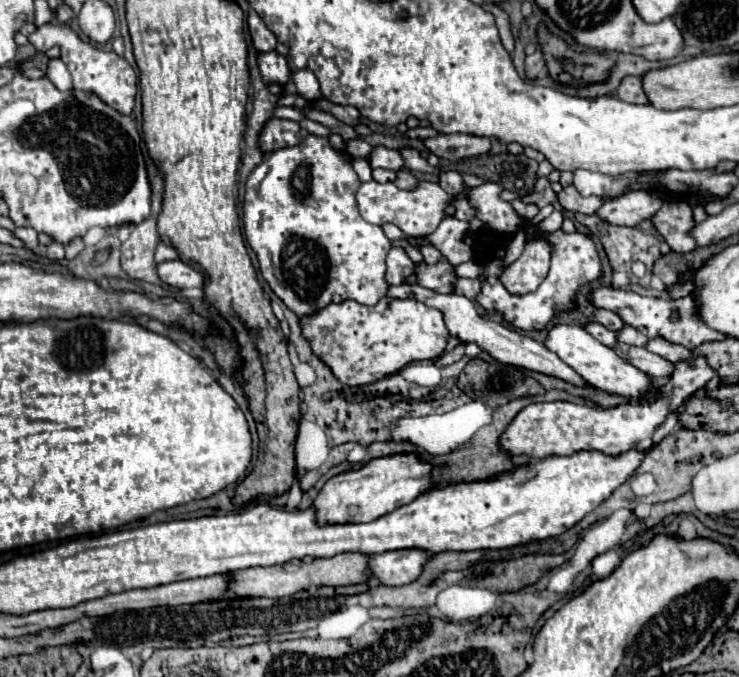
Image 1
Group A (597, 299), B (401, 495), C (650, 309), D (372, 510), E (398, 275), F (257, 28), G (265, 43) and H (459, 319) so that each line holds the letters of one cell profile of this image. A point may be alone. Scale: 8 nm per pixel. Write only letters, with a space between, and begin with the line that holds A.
A C
B D
E
F G
H

